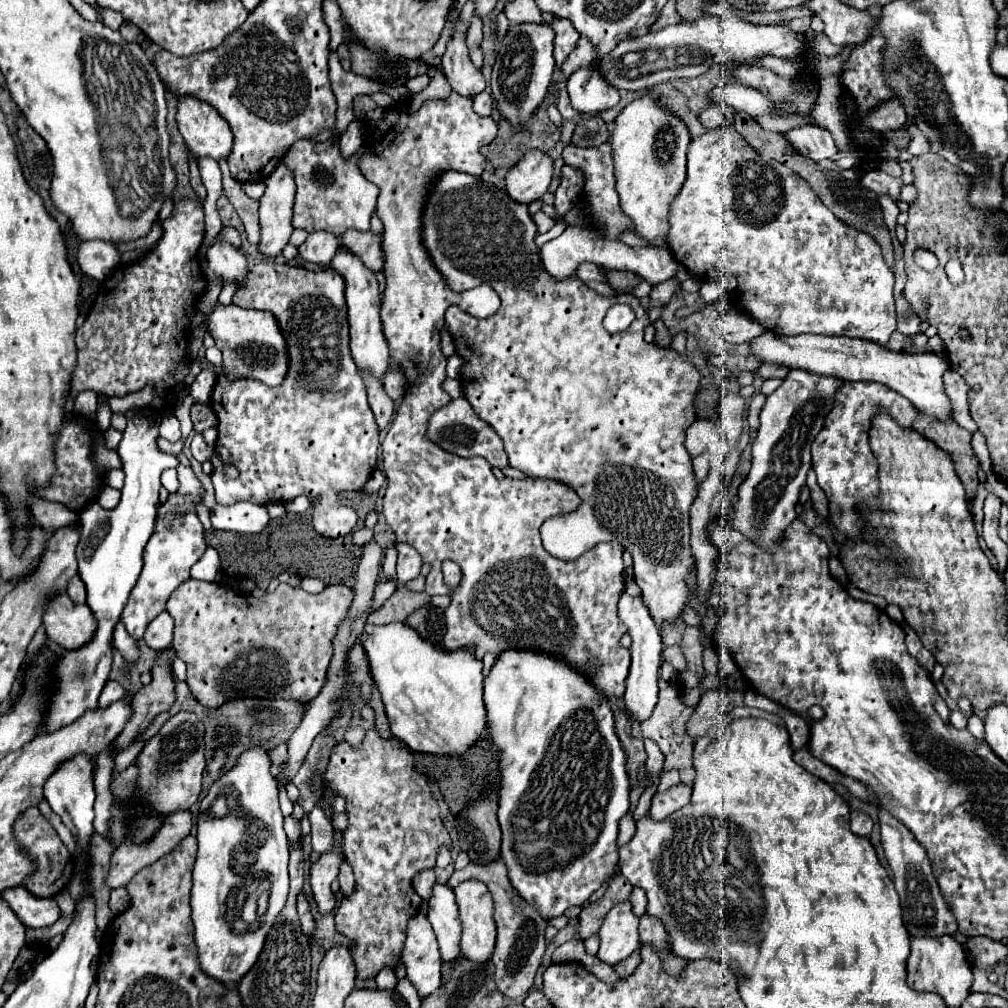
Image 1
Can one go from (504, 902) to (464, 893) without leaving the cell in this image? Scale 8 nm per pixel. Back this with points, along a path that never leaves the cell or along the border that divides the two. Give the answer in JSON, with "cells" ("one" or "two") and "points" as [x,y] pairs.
{"cells":"two","points":[[453,889],[465,882],[465,880],[472,879],[480,880],[487,886],[494,900],[494,919],[497,929],[496,941]]}

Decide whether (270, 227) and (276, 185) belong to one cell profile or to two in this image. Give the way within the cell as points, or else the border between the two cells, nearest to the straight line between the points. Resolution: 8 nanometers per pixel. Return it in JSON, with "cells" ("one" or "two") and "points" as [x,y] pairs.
{"cells":"one","points":[[272,217]]}

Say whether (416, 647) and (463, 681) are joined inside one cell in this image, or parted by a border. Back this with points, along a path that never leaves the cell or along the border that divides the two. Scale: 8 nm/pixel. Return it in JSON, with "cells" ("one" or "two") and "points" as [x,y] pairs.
{"cells":"one","points":[[437,669]]}

